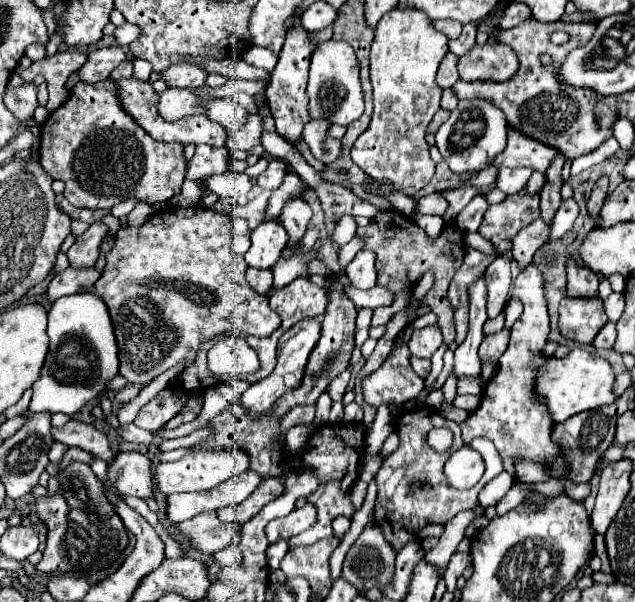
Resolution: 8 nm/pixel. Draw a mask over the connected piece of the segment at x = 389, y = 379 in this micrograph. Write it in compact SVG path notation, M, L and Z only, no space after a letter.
M409 324L404 330L404 340L400 350L394 350L386 362L372 374L368 374L362 380L364 390L364 402L368 406L378 408L380 404L404 404L408 400L414 400L422 388L424 380L418 378L418 374L410 366L410 350L408 340L413 332L413 325Z

